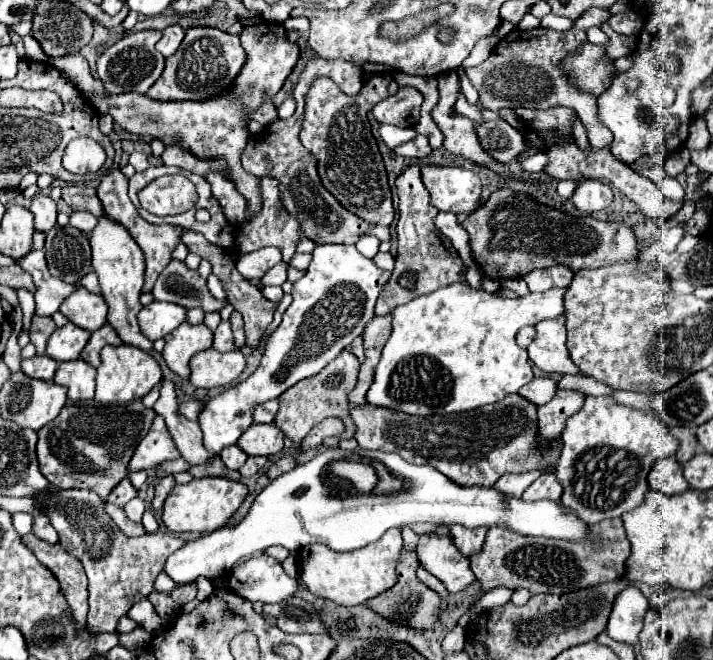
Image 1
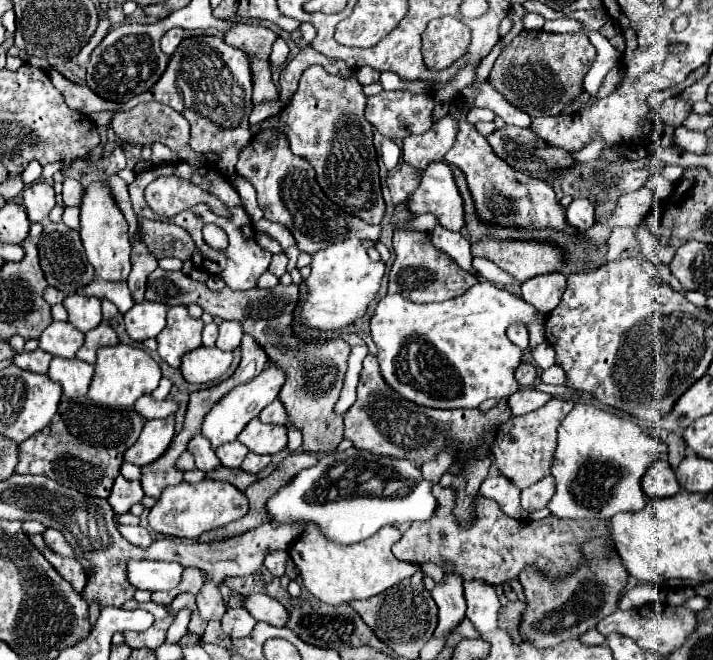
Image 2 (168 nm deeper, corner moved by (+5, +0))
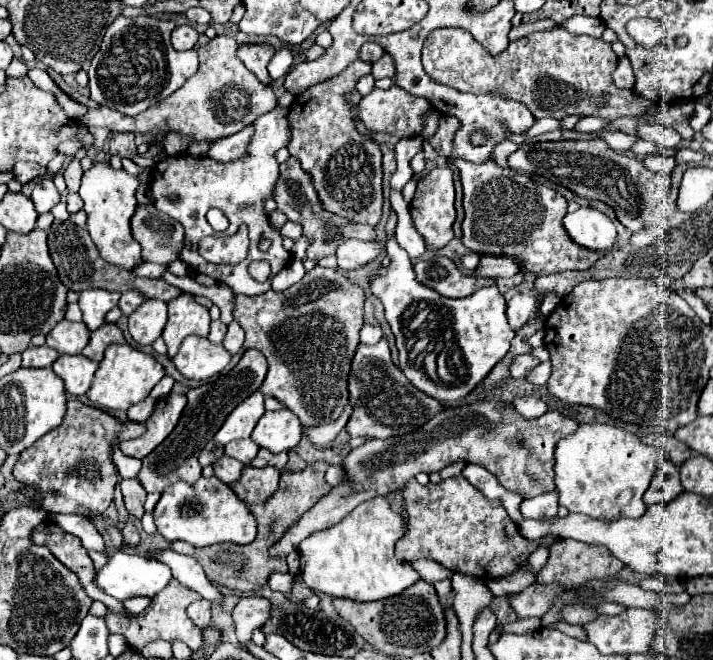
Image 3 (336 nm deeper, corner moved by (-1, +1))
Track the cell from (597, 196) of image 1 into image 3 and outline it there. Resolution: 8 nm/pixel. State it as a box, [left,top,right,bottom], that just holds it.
[563,208,617,254]

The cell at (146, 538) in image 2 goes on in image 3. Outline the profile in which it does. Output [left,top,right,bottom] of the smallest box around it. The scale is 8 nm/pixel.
[157,550,223,606]

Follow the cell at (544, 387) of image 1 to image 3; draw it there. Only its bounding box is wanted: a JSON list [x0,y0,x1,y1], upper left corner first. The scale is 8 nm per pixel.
[513,396,547,418]

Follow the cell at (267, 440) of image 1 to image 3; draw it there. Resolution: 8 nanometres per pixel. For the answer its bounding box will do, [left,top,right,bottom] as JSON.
[251,408,303,452]

